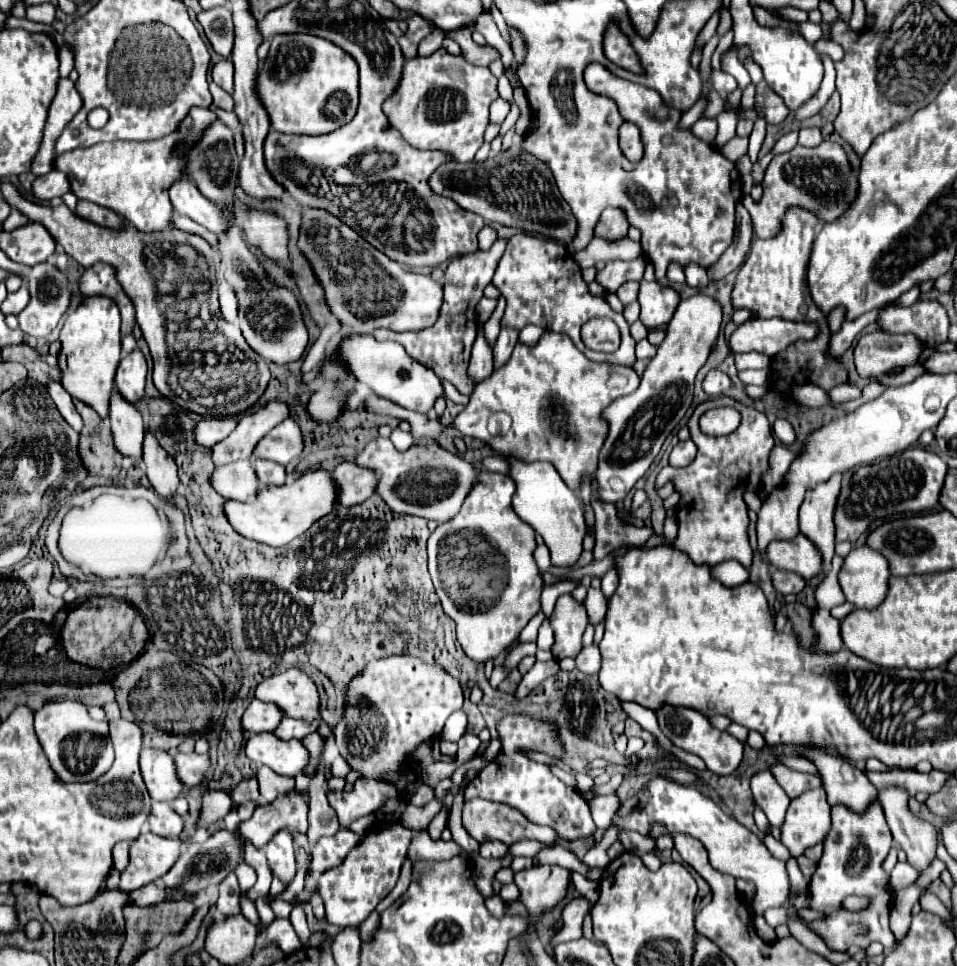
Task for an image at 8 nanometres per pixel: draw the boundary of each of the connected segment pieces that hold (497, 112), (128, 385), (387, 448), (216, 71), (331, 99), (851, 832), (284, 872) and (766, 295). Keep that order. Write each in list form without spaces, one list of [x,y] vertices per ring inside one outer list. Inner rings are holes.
[[[494,102],[494,104],[490,106],[490,120],[492,120],[492,122],[498,122],[498,124],[504,122],[508,110],[510,110],[510,106],[508,106],[506,102]]]
[[[136,348],[130,352],[118,366],[116,372],[116,388],[128,402],[138,402],[144,396],[144,382],[146,382],[146,358]]]
[[[376,438],[364,448],[364,452],[356,458],[356,462],[380,474],[380,486],[376,492],[386,500],[386,504],[394,512],[422,516],[428,520],[436,520],[438,524],[446,522],[460,510],[464,498],[468,496],[468,490],[472,488],[472,482],[476,482],[476,470],[472,468],[472,464],[444,450],[434,440],[428,442],[428,438],[422,438],[420,446],[412,446],[406,452],[398,452],[388,438]],[[430,470],[450,472],[452,488],[448,490],[446,484],[440,484],[440,478],[438,478],[438,484],[432,484],[428,480],[430,478],[428,474],[432,474]]]
[[[230,60],[218,62],[218,64],[212,68],[212,78],[214,78],[214,82],[216,82],[220,88],[224,88],[226,92],[232,92],[232,88],[234,88],[232,76],[234,76],[234,66],[232,66]]]
[[[280,34],[274,36],[272,46],[274,52],[260,72],[260,98],[264,98],[274,130],[326,134],[354,118],[359,104],[359,70],[348,52],[314,34]]]
[[[876,802],[876,806],[872,806],[872,810],[864,814],[864,818],[852,814],[850,810],[844,810],[844,806],[832,808],[832,830],[824,840],[824,854],[808,886],[810,900],[816,900],[812,908],[824,914],[824,918],[808,922],[808,928],[816,932],[830,950],[848,950],[852,944],[870,944],[876,940],[882,940],[886,950],[896,946],[896,938],[888,926],[892,900],[890,874],[882,868],[882,862],[886,860],[890,848],[892,834],[880,802]],[[850,894],[868,898],[868,906],[856,912],[842,908],[844,898]],[[826,900],[828,908],[824,908]]]
[[[280,830],[272,842],[266,846],[266,858],[272,870],[272,876],[282,880],[286,886],[296,876],[296,862],[294,862],[294,848],[292,848],[292,836],[288,830]]]
[[[790,206],[780,222],[780,232],[770,240],[756,240],[748,260],[742,264],[734,290],[730,294],[732,308],[754,310],[758,318],[820,318],[818,306],[812,302],[806,286],[806,266],[820,218],[812,210]]]

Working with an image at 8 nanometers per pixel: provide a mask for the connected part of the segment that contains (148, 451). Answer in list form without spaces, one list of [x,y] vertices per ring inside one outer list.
[[[146,430],[144,434],[144,472],[154,486],[154,490],[162,496],[170,496],[178,490],[180,480],[176,474],[174,458],[158,444],[154,434]]]

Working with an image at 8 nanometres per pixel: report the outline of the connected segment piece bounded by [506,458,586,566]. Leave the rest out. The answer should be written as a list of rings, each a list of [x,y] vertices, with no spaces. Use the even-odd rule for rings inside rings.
[[[506,458],[510,464],[510,478],[516,482],[516,494],[512,506],[524,522],[528,522],[538,534],[542,534],[552,554],[554,566],[572,566],[580,552],[586,534],[584,512],[576,494],[564,484],[558,470],[550,462],[524,462],[518,458]]]

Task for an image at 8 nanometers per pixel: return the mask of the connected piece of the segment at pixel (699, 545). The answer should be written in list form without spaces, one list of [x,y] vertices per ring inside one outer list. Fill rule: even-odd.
[[[718,396],[696,406],[694,414],[688,420],[688,428],[692,442],[698,446],[694,462],[684,468],[664,466],[656,478],[656,490],[672,480],[674,492],[680,494],[680,502],[676,506],[678,538],[674,540],[674,546],[686,552],[694,564],[714,566],[732,558],[748,569],[752,564],[752,548],[748,538],[748,506],[744,502],[744,492],[758,492],[760,478],[770,468],[768,458],[772,448],[776,446],[770,422],[764,412],[744,406],[728,396]],[[726,404],[736,404],[736,410],[742,416],[736,432],[716,438],[702,434],[698,426],[700,414]]]

